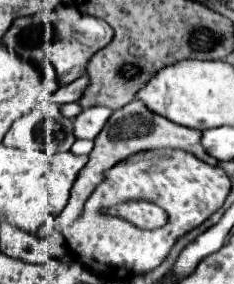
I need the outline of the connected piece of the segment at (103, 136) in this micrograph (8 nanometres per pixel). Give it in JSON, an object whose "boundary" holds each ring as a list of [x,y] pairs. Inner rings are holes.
{"boundary":[[[132,101],[130,105],[124,105],[122,109],[114,111],[110,115],[110,119],[106,121],[104,129],[98,133],[98,137],[94,139],[96,145],[90,153],[90,161],[86,167],[82,167],[82,171],[78,173],[78,179],[74,181],[74,187],[70,192],[70,198],[64,211],[62,211],[56,217],[56,227],[58,229],[64,229],[64,227],[70,227],[72,221],[76,221],[80,215],[82,215],[82,209],[86,199],[90,197],[90,193],[94,191],[94,187],[102,181],[104,177],[104,171],[110,169],[112,165],[116,165],[118,161],[126,159],[128,155],[132,153],[138,153],[138,151],[148,151],[148,149],[182,149],[182,151],[188,151],[188,153],[194,153],[198,159],[210,163],[210,165],[216,165],[218,161],[214,157],[210,157],[202,145],[200,145],[200,131],[196,129],[188,129],[188,127],[182,127],[182,125],[176,125],[152,111],[148,111],[144,107],[142,101]]]}

